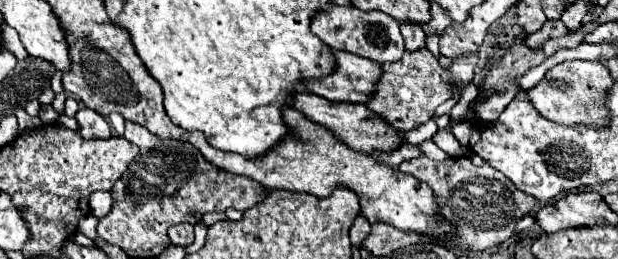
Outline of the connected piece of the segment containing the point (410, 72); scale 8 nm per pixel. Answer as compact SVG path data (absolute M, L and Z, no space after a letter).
M405 50L403 58L397 62L385 62L381 64L381 80L375 86L375 92L369 96L365 106L381 116L393 130L397 132L407 132L417 128L419 124L431 120L435 108L449 98L455 98L463 94L465 86L473 80L473 68L479 60L479 52L473 52L463 58L455 58L451 62L451 68L445 70L439 66L437 58L427 50Z

